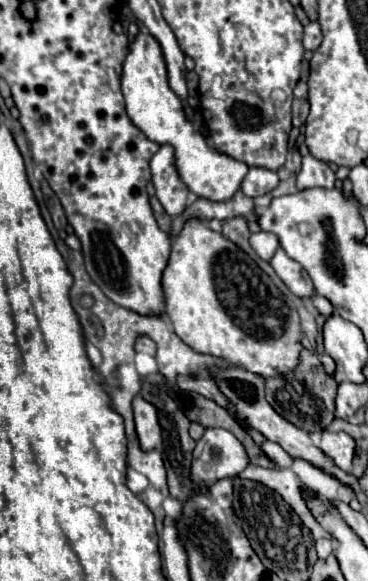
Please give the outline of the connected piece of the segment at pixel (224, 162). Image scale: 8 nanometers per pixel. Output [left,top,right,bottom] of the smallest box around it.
[121,32,249,202]

